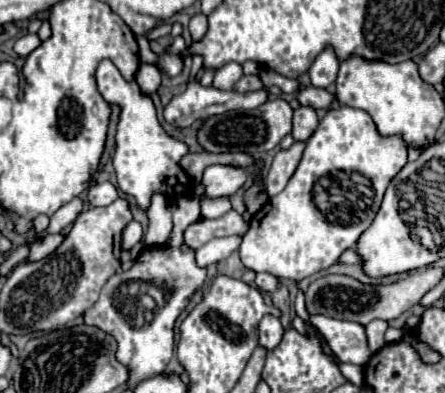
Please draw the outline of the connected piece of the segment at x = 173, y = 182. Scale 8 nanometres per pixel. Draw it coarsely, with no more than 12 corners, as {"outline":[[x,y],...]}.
{"outline":[[99,63],[103,99],[121,105],[113,167],[143,211],[155,193],[189,195],[189,153],[157,121],[153,101]]}

